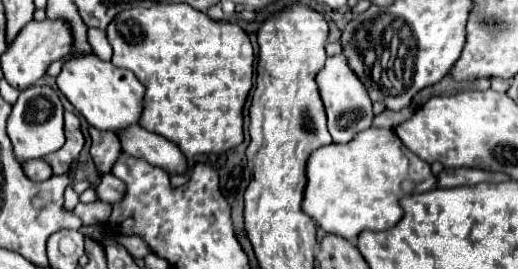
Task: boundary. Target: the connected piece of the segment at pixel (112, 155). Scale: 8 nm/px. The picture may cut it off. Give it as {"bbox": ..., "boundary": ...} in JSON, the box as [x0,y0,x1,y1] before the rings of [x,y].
{"bbox":[89,128,121,174],"boundary":[[[89,128],[89,134],[93,138],[93,144],[91,144],[91,156],[93,156],[93,162],[97,166],[97,170],[101,174],[109,174],[113,164],[117,162],[119,154],[121,154],[121,144],[119,144],[119,138],[113,134],[105,134],[105,132],[99,132],[99,130],[93,130]]]}

